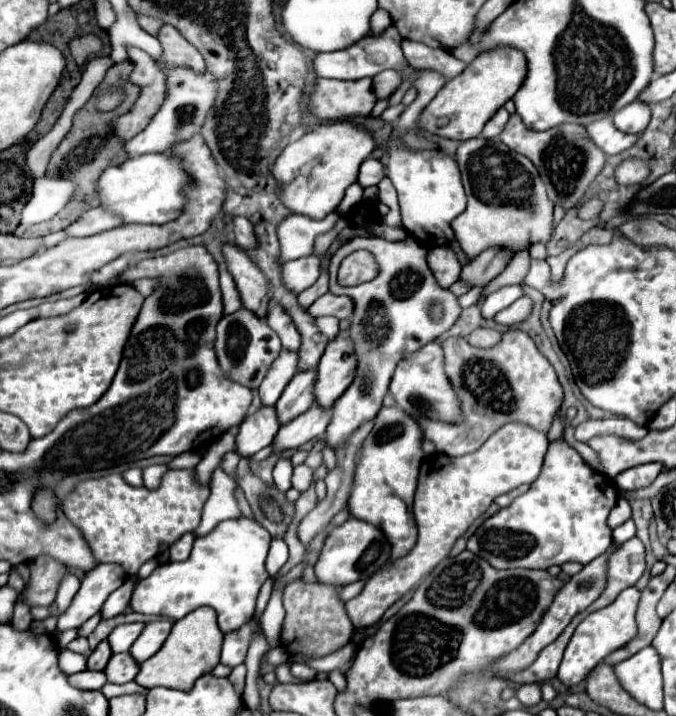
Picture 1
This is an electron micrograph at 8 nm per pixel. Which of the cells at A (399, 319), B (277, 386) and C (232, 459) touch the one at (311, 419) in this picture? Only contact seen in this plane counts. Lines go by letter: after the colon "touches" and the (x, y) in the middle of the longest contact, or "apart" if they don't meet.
A: touches (329, 423)
B: apart
C: apart

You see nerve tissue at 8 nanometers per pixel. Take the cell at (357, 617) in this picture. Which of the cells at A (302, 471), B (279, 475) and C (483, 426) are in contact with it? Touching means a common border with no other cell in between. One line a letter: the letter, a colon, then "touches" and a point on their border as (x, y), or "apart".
A: apart
B: apart
C: touches (489, 437)

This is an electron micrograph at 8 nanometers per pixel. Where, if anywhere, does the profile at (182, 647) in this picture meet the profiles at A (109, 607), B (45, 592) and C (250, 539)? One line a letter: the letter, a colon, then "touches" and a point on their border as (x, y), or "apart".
A: apart
B: apart
C: touches (201, 607)

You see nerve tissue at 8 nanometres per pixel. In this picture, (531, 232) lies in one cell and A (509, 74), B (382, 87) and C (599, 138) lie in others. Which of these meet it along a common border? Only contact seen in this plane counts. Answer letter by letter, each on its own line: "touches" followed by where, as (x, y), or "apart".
A: touches (470, 138)
B: apart
C: apart

